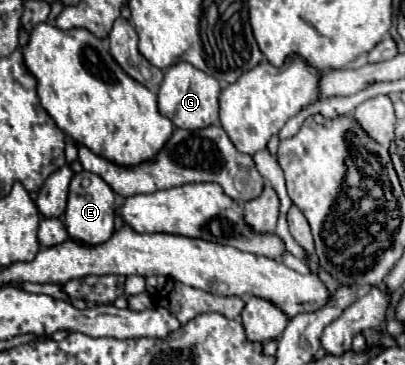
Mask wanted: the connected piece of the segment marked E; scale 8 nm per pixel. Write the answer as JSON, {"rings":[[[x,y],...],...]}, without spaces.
{"rings":[[[91,172],[75,174],[69,186],[69,200],[65,210],[65,228],[69,232],[69,238],[83,242],[87,246],[105,244],[115,232],[113,228],[115,204],[117,204],[117,194],[97,174],[91,174]]]}

